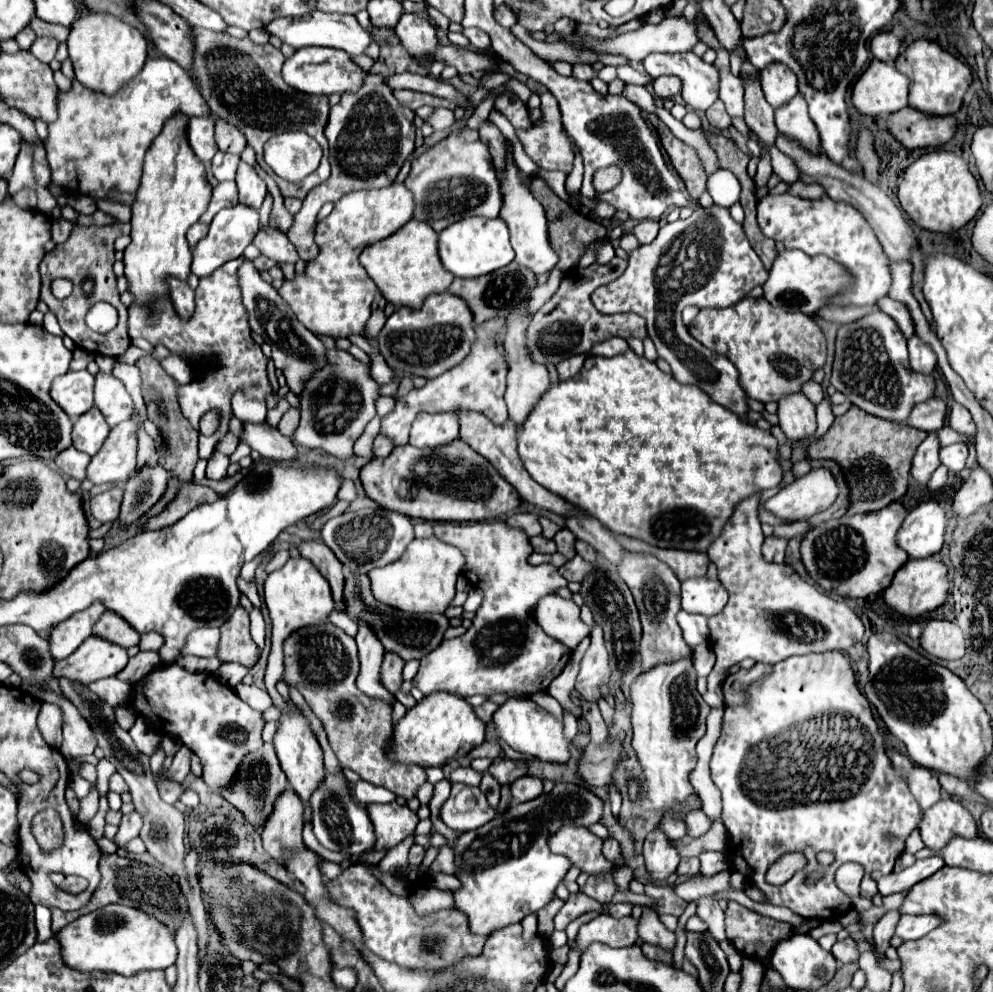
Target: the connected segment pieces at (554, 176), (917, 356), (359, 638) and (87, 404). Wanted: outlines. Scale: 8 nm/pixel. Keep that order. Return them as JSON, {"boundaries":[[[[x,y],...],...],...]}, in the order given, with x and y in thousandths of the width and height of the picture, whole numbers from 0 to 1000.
{"boundaries":[[[[542,171],[542,175],[546,175],[550,181],[552,181],[552,185],[554,185],[554,190],[566,200],[566,202],[570,202],[572,206],[574,206],[574,200],[572,200],[572,194],[568,192],[568,183],[570,183],[570,177],[572,175],[568,175],[568,173],[552,173],[552,171]]],[[[922,339],[914,343],[914,355],[916,355],[916,371],[926,377],[939,377],[943,371],[943,357],[928,347]]],[[[365,629],[359,639],[359,649],[361,649],[361,663],[363,663],[363,679],[359,692],[369,702],[395,710],[397,702],[385,692],[383,685],[383,665],[387,663],[387,653],[383,645],[375,639],[373,633]]],[[[89,373],[66,375],[54,383],[50,395],[54,405],[60,407],[73,423],[77,423],[95,409],[95,379]]]]}

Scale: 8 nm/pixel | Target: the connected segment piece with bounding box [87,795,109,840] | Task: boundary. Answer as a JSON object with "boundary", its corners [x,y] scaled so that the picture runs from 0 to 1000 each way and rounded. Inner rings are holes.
{"boundary":[[[108,801],[102,802],[100,806],[99,821],[89,830],[88,837],[91,842],[99,847],[105,843],[105,837],[107,833],[106,822],[110,816]]]}

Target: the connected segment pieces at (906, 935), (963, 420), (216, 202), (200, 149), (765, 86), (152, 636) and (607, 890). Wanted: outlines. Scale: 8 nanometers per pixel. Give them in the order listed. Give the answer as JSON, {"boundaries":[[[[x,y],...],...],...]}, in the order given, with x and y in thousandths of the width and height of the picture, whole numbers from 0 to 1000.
{"boundaries":[[[[910,921],[902,933],[902,944],[908,948],[926,948],[941,935],[945,935],[951,927],[943,921],[926,921],[926,923],[914,923]]],[[[959,407],[957,409],[957,417],[955,417],[955,427],[967,435],[967,438],[981,438],[981,425],[979,419],[975,415],[975,411],[971,411],[969,407]]],[[[222,183],[216,192],[213,192],[213,202],[209,206],[209,212],[203,216],[203,222],[209,226],[224,210],[228,208],[238,208],[240,206],[240,194],[238,194],[238,185],[236,183]]],[[[191,117],[187,125],[187,139],[195,155],[205,167],[211,167],[216,155],[218,155],[218,143],[216,143],[216,121],[213,119],[197,119]]],[[[775,65],[765,73],[765,83],[769,97],[777,109],[785,109],[794,105],[804,95],[802,77],[800,73],[790,65]]],[[[151,637],[151,639],[143,639],[143,645],[141,645],[141,655],[161,655],[163,651],[163,643],[157,639],[157,637]]],[[[596,883],[596,885],[592,885],[592,889],[590,889],[590,893],[588,893],[586,899],[590,903],[602,907],[604,911],[612,911],[616,907],[620,895],[618,895],[618,891],[616,891],[616,887],[612,883],[606,883],[606,885]]]]}

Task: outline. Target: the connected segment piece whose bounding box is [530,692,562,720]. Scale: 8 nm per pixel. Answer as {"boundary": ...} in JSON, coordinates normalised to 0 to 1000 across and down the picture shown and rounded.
{"boundary":[[[540,698],[540,700],[536,700],[534,704],[536,704],[542,712],[546,712],[548,716],[552,716],[554,720],[558,720],[560,724],[566,726],[566,712],[564,712],[552,698]]]}

